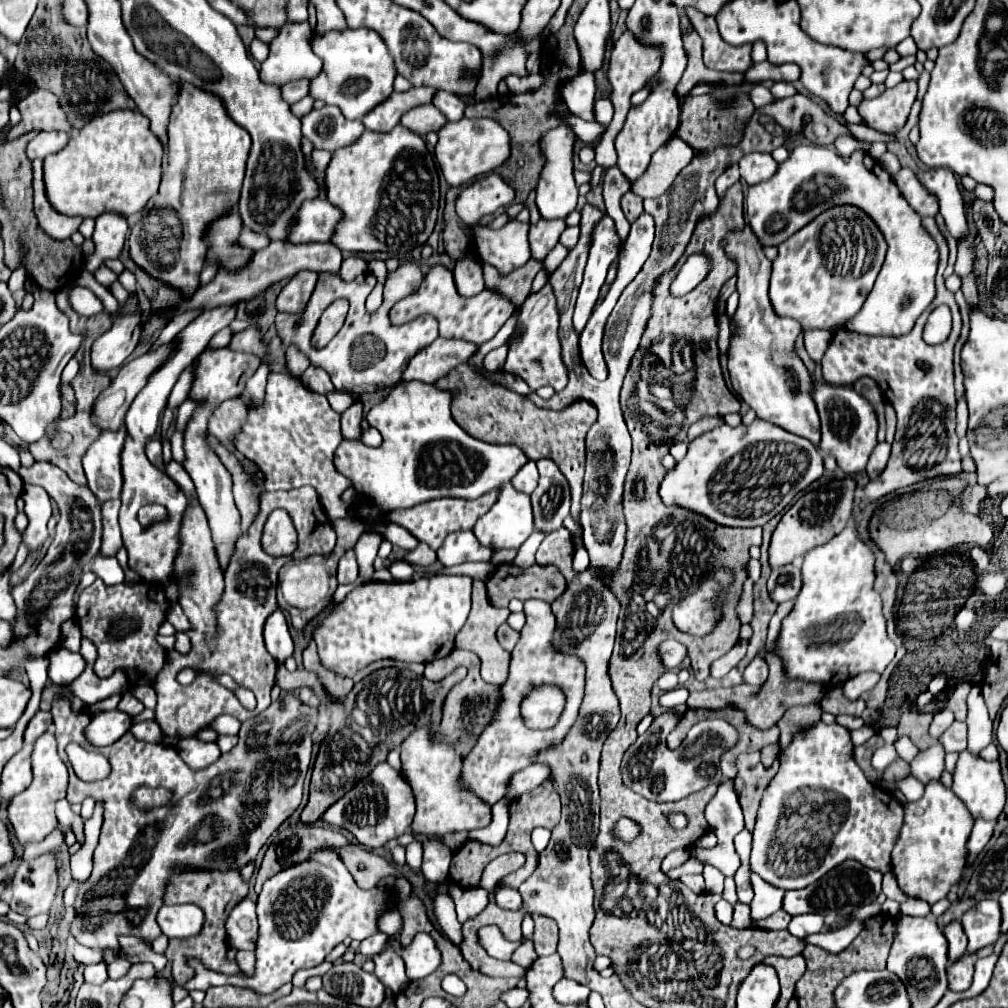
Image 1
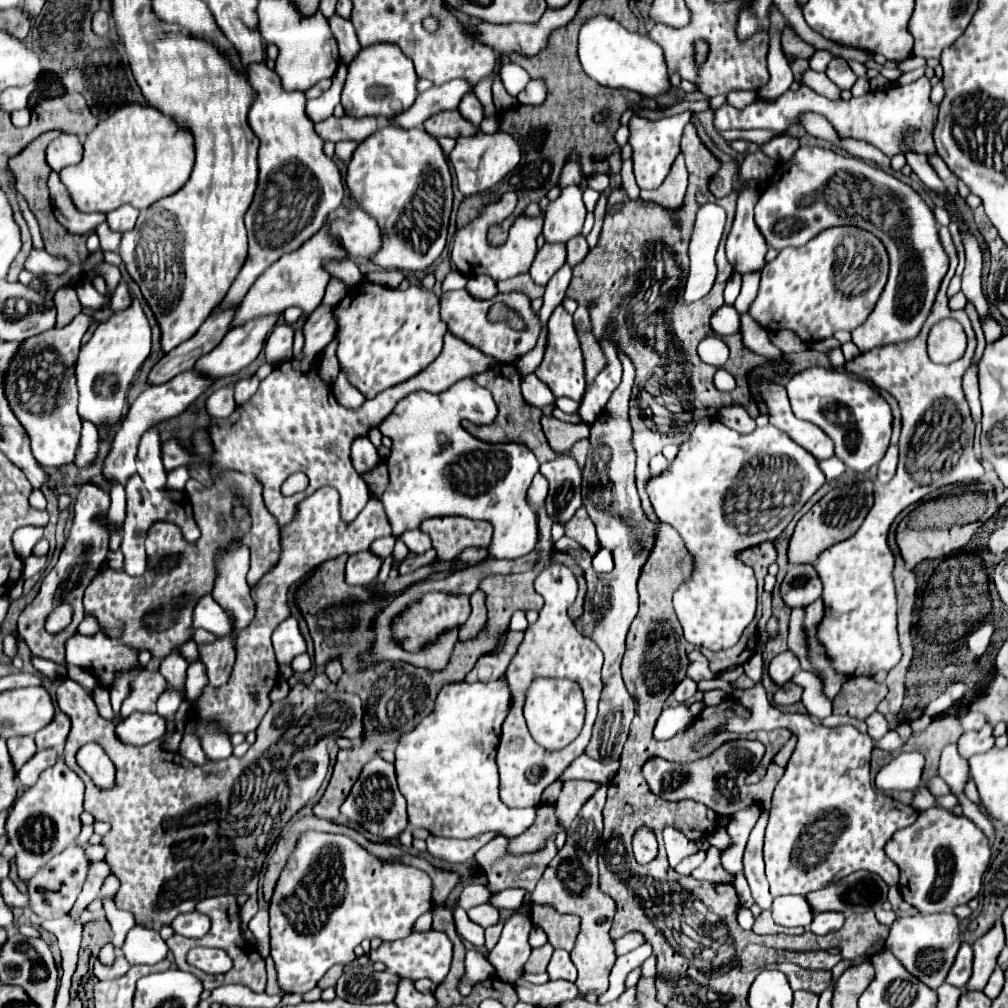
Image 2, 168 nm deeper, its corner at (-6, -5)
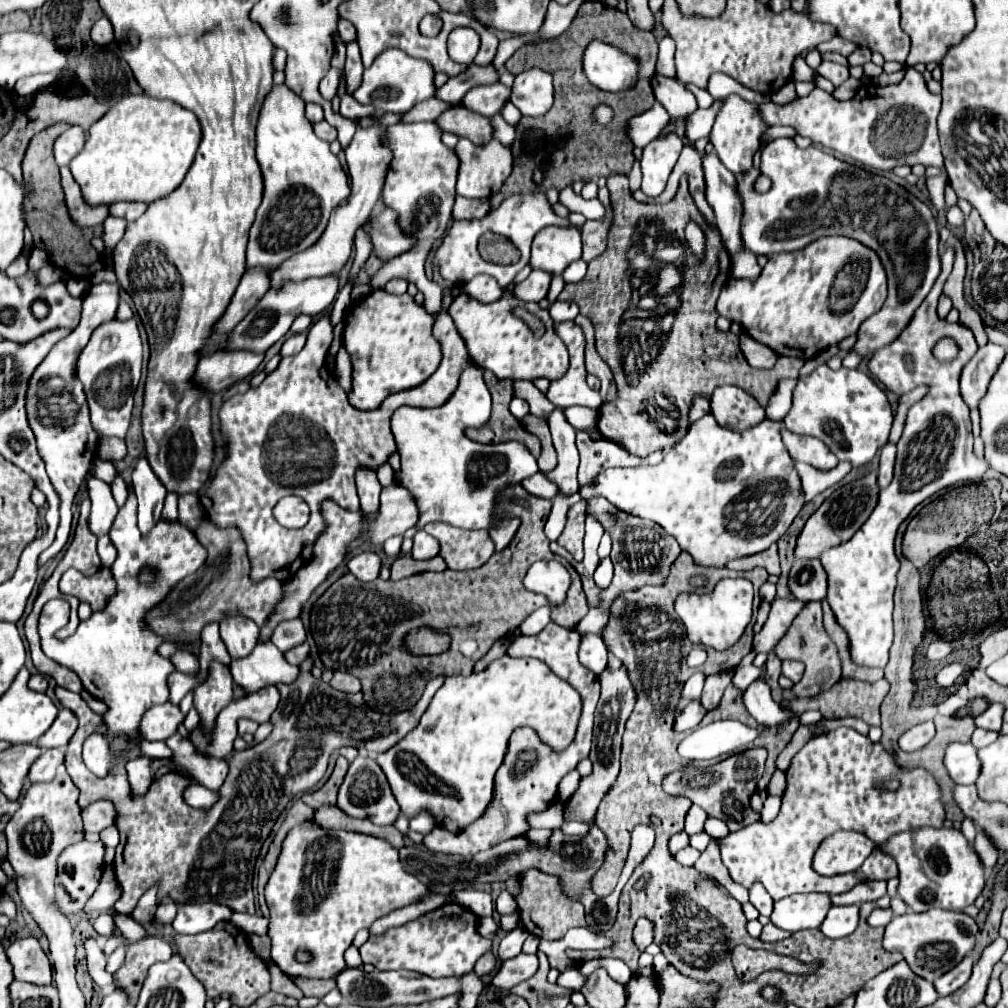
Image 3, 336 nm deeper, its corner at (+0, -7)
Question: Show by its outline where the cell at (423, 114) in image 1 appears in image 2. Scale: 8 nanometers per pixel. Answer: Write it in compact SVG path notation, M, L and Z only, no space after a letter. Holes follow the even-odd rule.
M441 111L437 115L431 115L431 119L427 119L423 123L423 129L427 133L431 133L435 139L439 137L467 137L467 135L475 135L477 127L473 127L469 121L465 121L459 111Z

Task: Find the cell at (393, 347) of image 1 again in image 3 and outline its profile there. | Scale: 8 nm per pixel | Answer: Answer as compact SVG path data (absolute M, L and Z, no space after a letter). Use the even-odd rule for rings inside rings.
M383 289L371 291L367 297L363 297L359 303L353 303L345 317L345 331L343 331L343 343L351 355L351 391L349 403L355 409L369 411L379 409L381 403L399 391L413 389L427 381L441 363L441 343L433 337L433 315L429 315L423 307L419 307L409 293L405 295L391 295Z

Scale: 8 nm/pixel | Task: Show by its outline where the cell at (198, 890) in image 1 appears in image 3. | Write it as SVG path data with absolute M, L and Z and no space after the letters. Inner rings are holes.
M223 921L215 925L211 931L205 931L201 935L177 935L175 943L187 967L203 983L211 999L217 999L223 993L229 993L235 1005L249 1007L261 995L271 991L269 987L271 973L267 965L253 953L253 949L247 943L247 935L239 931L233 923Z

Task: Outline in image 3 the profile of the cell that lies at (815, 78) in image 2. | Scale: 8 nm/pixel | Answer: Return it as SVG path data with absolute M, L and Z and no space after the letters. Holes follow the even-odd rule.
M797 55L793 61L793 81L813 81L813 69L801 55Z

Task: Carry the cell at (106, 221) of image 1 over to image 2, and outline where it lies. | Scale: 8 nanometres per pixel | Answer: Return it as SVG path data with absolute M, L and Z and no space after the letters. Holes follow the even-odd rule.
M123 205L123 207L119 207L107 215L107 223L109 223L111 231L125 233L125 231L131 231L135 227L137 217L139 217L139 211L135 207Z

